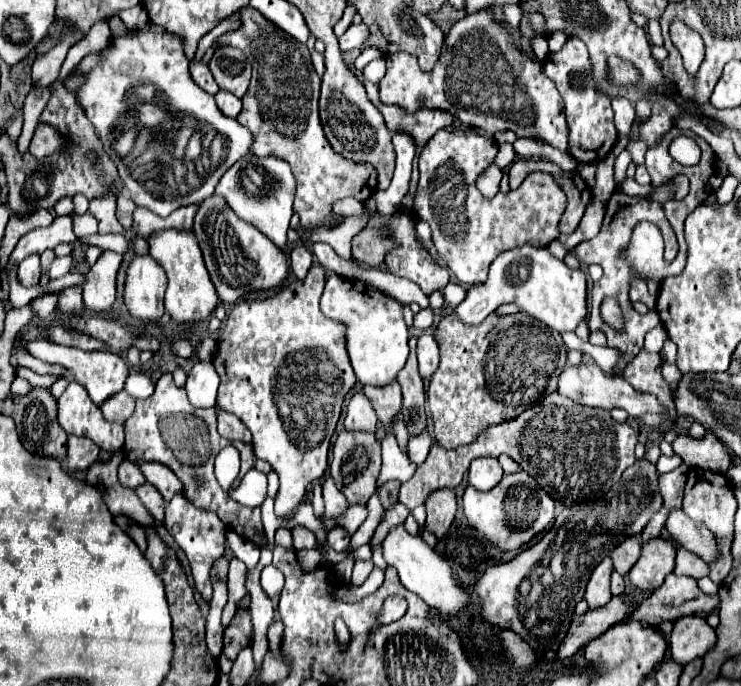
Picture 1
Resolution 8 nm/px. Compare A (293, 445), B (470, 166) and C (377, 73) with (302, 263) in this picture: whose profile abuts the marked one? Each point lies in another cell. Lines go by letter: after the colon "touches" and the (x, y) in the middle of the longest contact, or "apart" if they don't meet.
A: touches (307, 274)
B: apart
C: apart

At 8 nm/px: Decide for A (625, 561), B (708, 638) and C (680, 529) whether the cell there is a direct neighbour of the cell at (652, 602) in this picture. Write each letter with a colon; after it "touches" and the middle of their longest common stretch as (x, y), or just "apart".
A: apart
B: touches (689, 614)
C: apart

